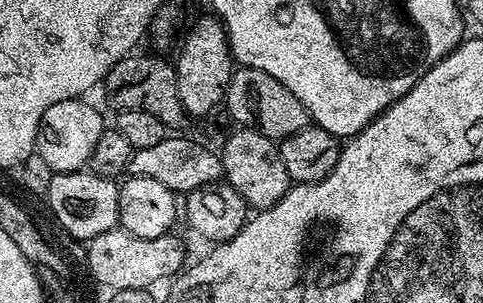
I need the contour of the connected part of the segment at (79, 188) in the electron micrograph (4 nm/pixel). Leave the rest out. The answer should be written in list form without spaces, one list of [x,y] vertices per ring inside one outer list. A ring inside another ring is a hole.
[[[92,171],[79,173],[54,173],[51,187],[47,194],[49,209],[53,217],[81,243],[87,243],[95,235],[103,235],[107,231],[118,228],[119,195],[121,190],[116,180],[100,177]]]

